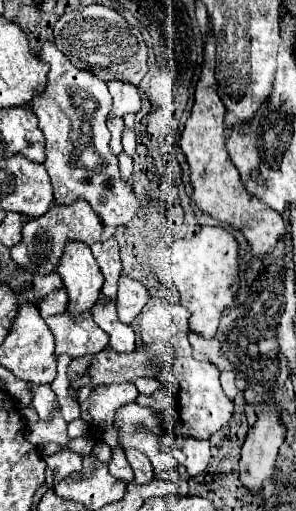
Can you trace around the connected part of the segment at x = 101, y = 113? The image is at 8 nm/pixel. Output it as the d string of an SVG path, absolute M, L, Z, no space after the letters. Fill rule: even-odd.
M45 42L39 56L49 62L51 70L49 86L35 98L33 112L39 118L39 128L47 142L45 170L51 176L55 202L61 206L71 206L75 200L83 198L91 204L107 228L117 228L131 222L137 216L139 200L133 192L133 186L121 178L119 158L109 148L111 134L105 126L105 120L111 112L111 94L107 84L89 70L75 68L53 42ZM85 120L91 120L89 138L81 134Z

